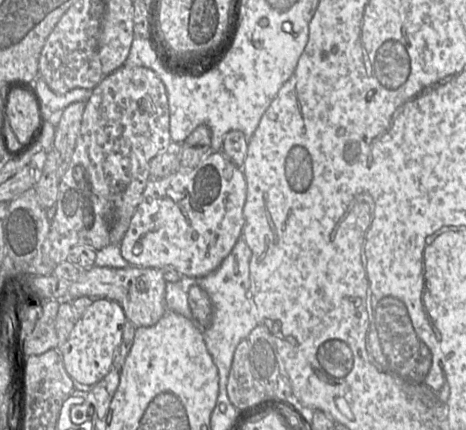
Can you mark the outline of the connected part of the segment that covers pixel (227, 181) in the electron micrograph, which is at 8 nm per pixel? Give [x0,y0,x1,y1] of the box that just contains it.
[121,151,246,277]

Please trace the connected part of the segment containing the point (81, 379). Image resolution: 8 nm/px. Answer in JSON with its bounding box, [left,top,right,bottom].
[57,299,126,390]

